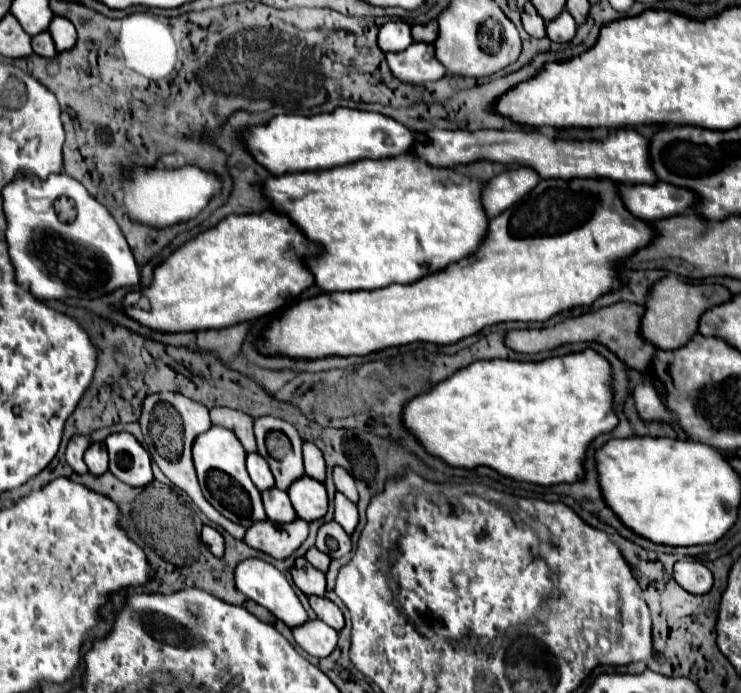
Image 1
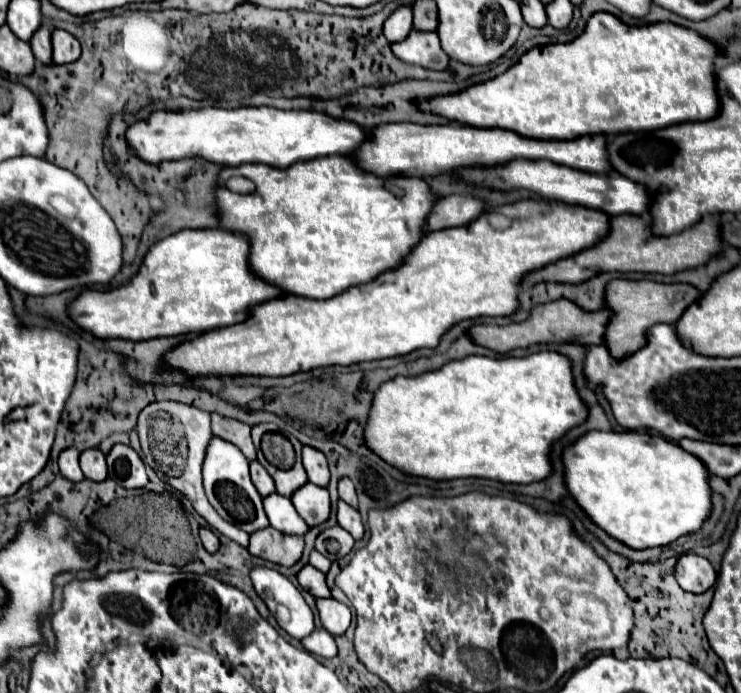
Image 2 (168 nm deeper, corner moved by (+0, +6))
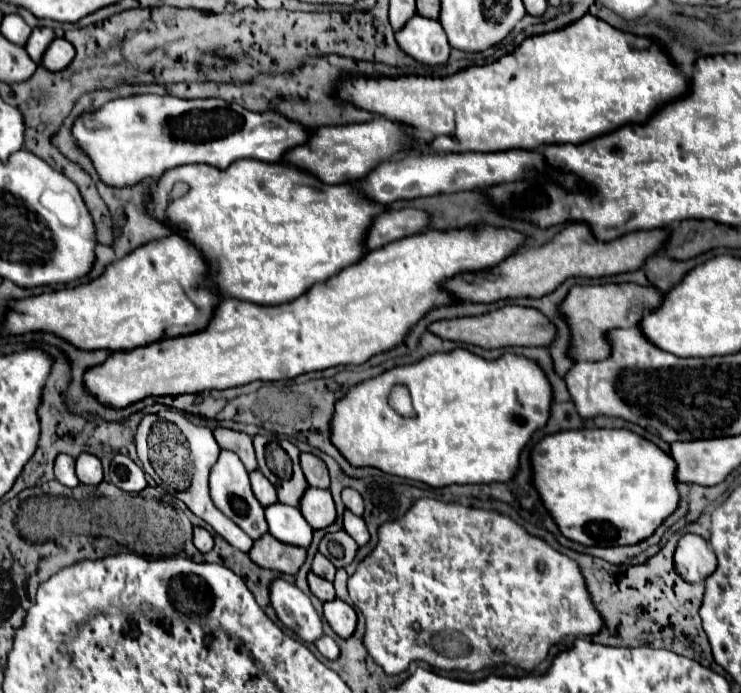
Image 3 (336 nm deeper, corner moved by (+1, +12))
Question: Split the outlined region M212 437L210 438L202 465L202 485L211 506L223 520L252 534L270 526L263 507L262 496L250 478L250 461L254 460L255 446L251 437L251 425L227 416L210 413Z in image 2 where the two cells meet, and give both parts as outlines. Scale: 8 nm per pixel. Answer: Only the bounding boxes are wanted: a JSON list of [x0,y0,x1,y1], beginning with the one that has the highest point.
[[210,412,256,461],[202,435,270,535]]

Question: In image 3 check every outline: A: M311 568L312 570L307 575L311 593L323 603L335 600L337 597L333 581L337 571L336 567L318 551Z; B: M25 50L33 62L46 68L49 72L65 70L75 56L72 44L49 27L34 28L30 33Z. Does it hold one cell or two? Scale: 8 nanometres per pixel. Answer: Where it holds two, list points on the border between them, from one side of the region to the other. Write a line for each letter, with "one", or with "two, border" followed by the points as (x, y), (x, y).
A: two, border (310, 571), (321, 576), (332, 582)
B: two, border (57, 35), (43, 52), (39, 61), (40, 64)

